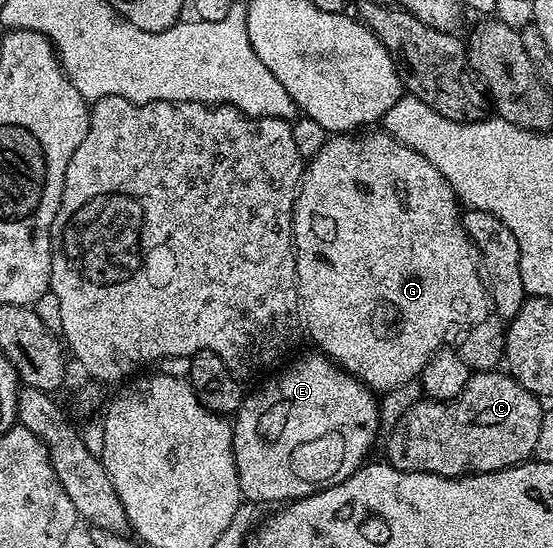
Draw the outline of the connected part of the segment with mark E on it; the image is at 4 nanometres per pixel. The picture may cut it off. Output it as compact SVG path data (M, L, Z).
M311 350L308 356L297 357L284 372L265 381L256 392L248 391L243 397L243 405L234 413L231 437L242 499L278 505L312 496L329 486L345 482L345 478L363 467L370 457L367 455L379 432L381 425L376 393L328 356Z

